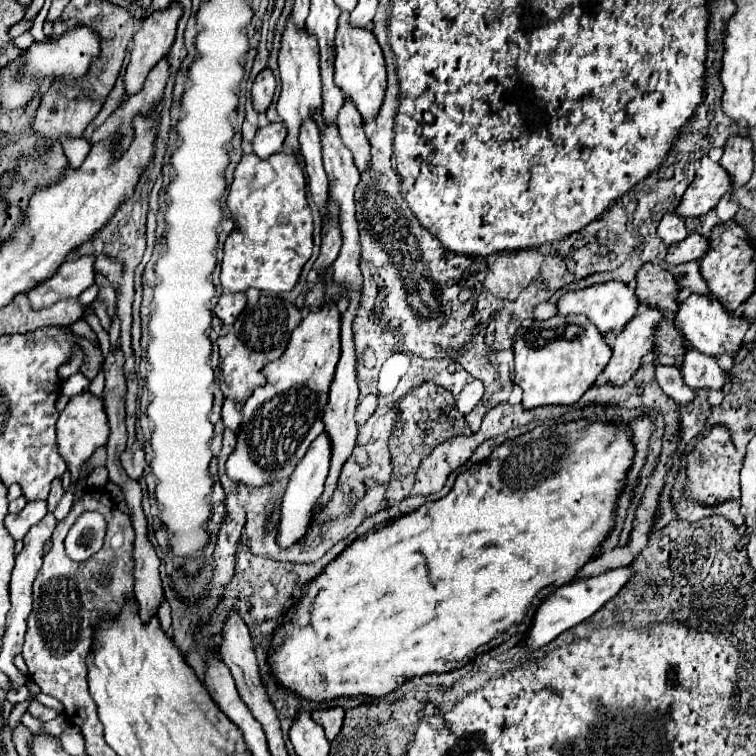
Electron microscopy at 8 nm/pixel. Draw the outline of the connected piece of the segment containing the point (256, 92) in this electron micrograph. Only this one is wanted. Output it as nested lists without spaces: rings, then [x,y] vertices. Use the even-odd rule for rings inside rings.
[[[265,68],[253,82],[253,88],[251,88],[251,102],[253,102],[253,108],[257,112],[267,112],[271,100],[273,100],[273,94],[275,94],[275,88],[277,88],[277,82],[275,82],[275,76],[271,74],[269,68]]]

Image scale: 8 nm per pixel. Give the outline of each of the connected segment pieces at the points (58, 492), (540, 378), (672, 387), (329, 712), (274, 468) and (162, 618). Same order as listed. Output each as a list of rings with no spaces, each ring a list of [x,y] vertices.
[[[59,480],[59,482],[53,482],[51,484],[51,492],[49,492],[49,498],[47,498],[47,512],[49,514],[53,514],[55,506],[61,500],[61,496],[63,496],[63,488],[61,488],[61,480]]]
[[[579,314],[533,320],[519,328],[513,352],[515,384],[523,390],[523,406],[527,410],[549,404],[577,404],[611,358],[611,348],[603,340],[603,334],[591,320]]]
[[[657,366],[657,382],[663,392],[679,404],[689,404],[695,398],[695,390],[683,384],[683,376],[679,376],[679,368],[675,366]]]
[[[335,706],[335,708],[321,708],[321,710],[313,710],[311,718],[321,724],[325,728],[325,736],[327,740],[333,740],[343,724],[343,708]]]
[[[331,300],[331,304],[309,312],[293,330],[283,356],[263,368],[267,384],[255,388],[253,396],[245,402],[237,446],[227,460],[227,474],[231,480],[261,486],[265,482],[289,478],[309,444],[323,432],[327,388],[331,386],[341,354],[339,330],[341,314],[335,308],[335,300]]]
[[[166,599],[163,600],[157,614],[162,630],[168,632],[171,626],[171,607]]]

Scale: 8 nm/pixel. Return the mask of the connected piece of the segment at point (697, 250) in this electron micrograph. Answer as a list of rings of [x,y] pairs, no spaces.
[[[689,234],[685,240],[669,246],[665,262],[667,264],[683,264],[683,262],[691,262],[691,260],[701,260],[707,254],[707,248],[709,248],[707,238]]]

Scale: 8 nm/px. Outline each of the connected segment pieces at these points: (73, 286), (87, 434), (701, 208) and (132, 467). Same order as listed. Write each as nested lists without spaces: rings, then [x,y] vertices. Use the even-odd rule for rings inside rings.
[[[81,256],[61,264],[59,272],[27,292],[31,308],[47,308],[65,298],[77,298],[95,282],[95,256]]]
[[[87,392],[73,396],[57,420],[57,448],[67,464],[71,482],[79,478],[79,474],[83,472],[83,466],[89,462],[93,452],[107,444],[107,438],[109,438],[109,424],[103,410],[103,400]]]
[[[703,156],[697,176],[687,188],[675,214],[687,218],[709,212],[725,194],[731,192],[731,182],[731,176],[717,162],[713,162],[709,156]]]
[[[125,450],[125,452],[121,454],[121,466],[123,466],[125,474],[127,474],[131,480],[137,480],[137,478],[143,474],[145,466],[147,466],[147,462],[145,462],[145,452],[143,452],[143,450]]]

